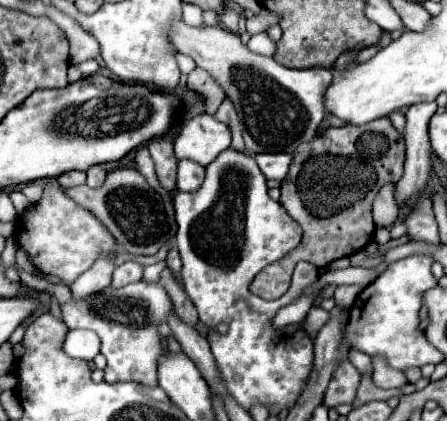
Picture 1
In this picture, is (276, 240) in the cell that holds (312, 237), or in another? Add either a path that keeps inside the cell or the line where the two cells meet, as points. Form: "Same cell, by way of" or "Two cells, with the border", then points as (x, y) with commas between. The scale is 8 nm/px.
Two cells, with the border (287, 212), (293, 220), (296, 220), (301, 225), (302, 238), (300, 244), (293, 248), (286, 256), (283, 256), (283, 258), (267, 266)

